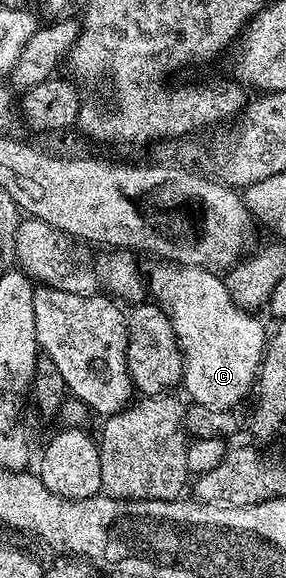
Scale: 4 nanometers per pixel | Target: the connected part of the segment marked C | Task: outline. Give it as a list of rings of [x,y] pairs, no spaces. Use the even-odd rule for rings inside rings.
[[[169,261],[155,262],[155,267],[151,269],[150,275],[148,271],[148,291],[152,296],[153,302],[157,303],[159,307],[165,311],[166,315],[170,318],[170,327],[174,330],[174,336],[178,342],[178,352],[182,354],[182,381],[181,386],[186,387],[186,391],[191,395],[193,402],[200,406],[207,406],[208,409],[232,411],[239,405],[238,402],[245,397],[246,394],[251,394],[252,388],[255,386],[256,380],[260,374],[262,366],[262,357],[266,354],[266,344],[268,342],[268,327],[258,320],[251,312],[240,309],[232,301],[232,297],[226,288],[226,280],[221,274],[215,273],[208,267],[189,267],[183,263],[171,263]]]

